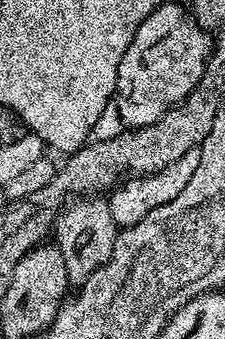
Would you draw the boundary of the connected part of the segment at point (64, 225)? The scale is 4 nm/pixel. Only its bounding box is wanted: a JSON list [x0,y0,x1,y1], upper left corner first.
[52,195,119,286]

